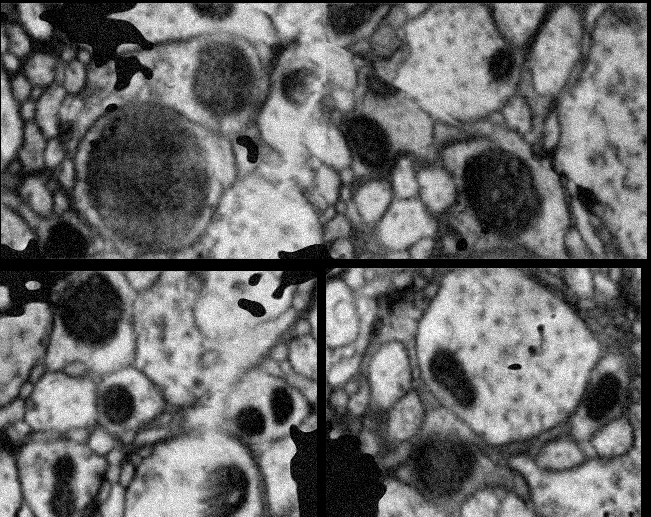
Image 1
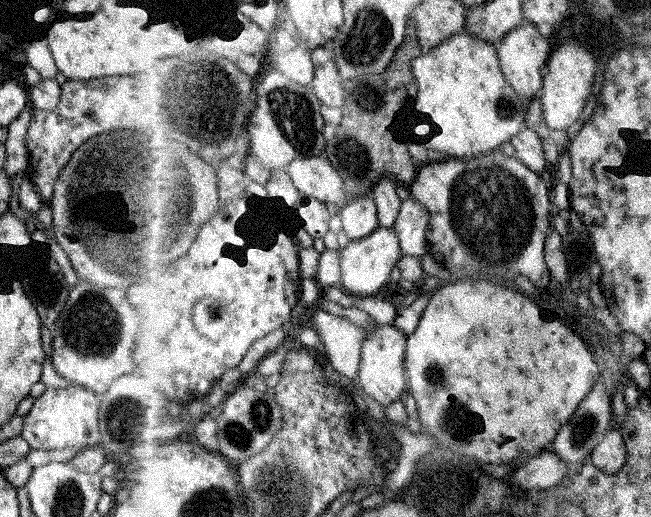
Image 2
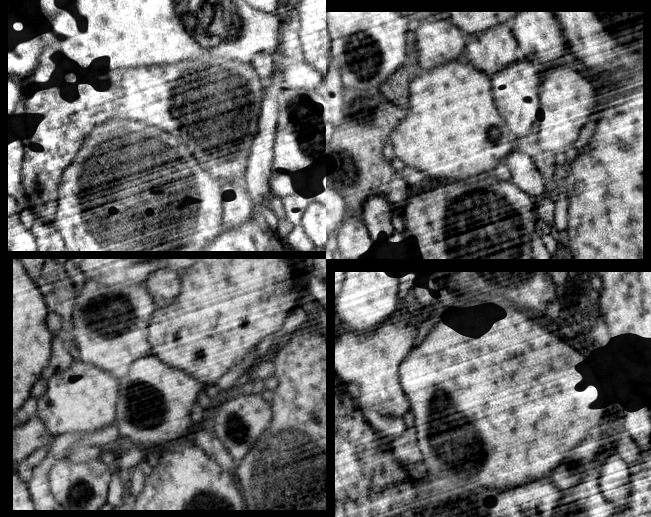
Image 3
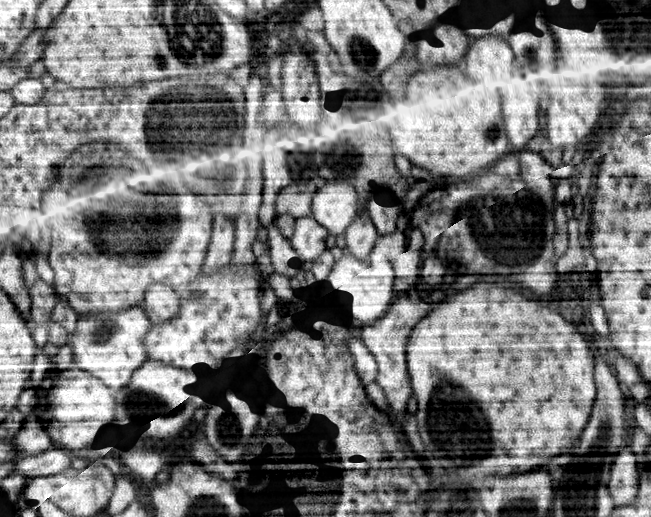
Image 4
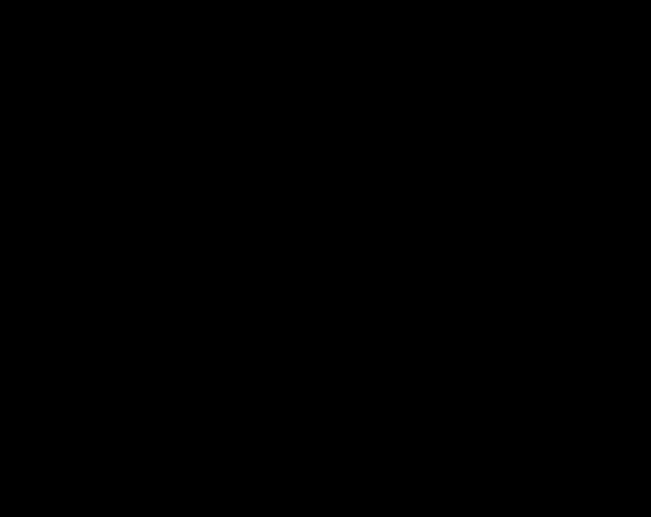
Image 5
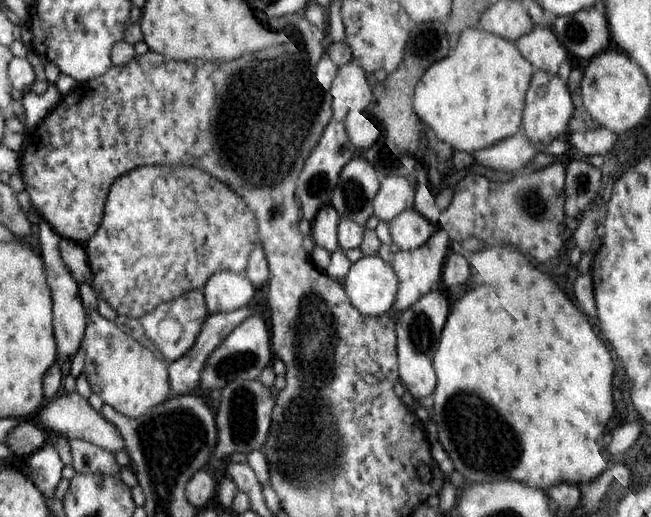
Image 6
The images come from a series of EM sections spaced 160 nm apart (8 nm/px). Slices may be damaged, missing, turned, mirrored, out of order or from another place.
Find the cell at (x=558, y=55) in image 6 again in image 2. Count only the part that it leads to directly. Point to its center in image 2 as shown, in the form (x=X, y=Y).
(x=491, y=23)

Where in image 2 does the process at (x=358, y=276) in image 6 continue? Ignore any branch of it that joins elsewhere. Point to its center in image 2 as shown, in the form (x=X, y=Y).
(x=365, y=266)

